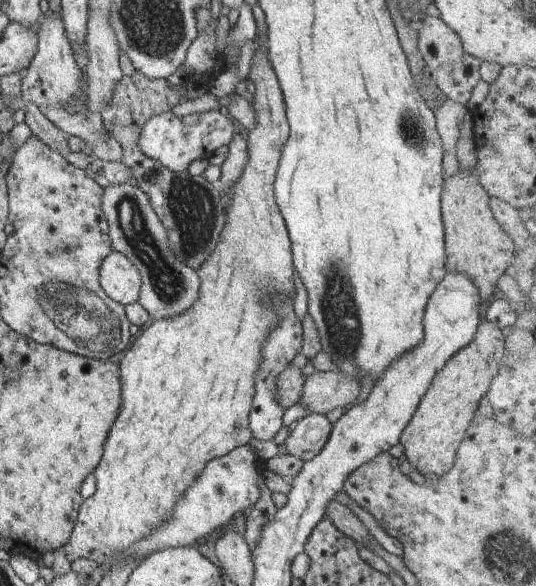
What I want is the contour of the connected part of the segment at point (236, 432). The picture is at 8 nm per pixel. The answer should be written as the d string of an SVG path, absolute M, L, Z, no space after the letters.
M258 37L255 38L255 45L257 46L257 49L252 57L251 61L251 68L250 73L248 74L248 77L251 78L251 80L255 84L255 93L254 93L254 99L251 104L251 106L254 108L255 115L255 128L253 128L252 131L249 131L245 134L246 137L246 143L248 146L248 153L249 153L249 160L247 163L247 166L243 169L243 174L239 177L239 180L235 183L235 186L230 191L230 197L231 202L230 205L227 207L227 210L225 210L225 221L222 233L221 233L221 240L219 240L219 244L217 244L217 248L215 248L215 252L201 264L201 268L198 268L197 274L200 278L200 289L199 289L199 296L198 299L195 301L195 304L191 305L191 308L189 310L186 310L184 313L181 313L180 315L177 315L176 317L171 317L169 319L161 319L158 321L154 321L149 328L147 328L141 336L137 339L133 339L131 344L128 346L128 348L125 350L123 355L119 357L118 363L120 366L119 372L120 372L120 385L121 385L121 406L117 415L117 418L113 421L113 426L109 429L107 438L105 439L103 448L103 456L100 460L100 463L97 465L97 468L94 470L94 476L96 478L96 490L95 493L92 494L92 496L86 498L81 502L80 511L78 512L78 519L76 520L74 529L72 530L70 539L66 542L66 545L64 546L64 550L66 552L66 557L71 564L73 562L77 562L81 559L85 559L88 561L93 561L94 563L97 563L98 565L107 565L110 561L112 561L115 557L120 555L121 553L124 553L132 544L135 544L137 541L140 541L142 538L148 537L150 534L153 534L153 531L155 529L158 529L162 523L165 521L168 521L172 517L172 512L174 511L174 506L177 504L177 501L185 494L185 491L195 482L195 479L197 478L197 475L205 468L205 465L214 458L225 456L226 454L229 454L232 450L235 450L237 447L247 445L249 442L251 442L251 438L253 438L253 433L251 432L250 426L249 426L249 413L252 409L252 400L254 397L254 386L255 386L255 377L257 369L259 368L259 365L262 363L262 355L260 354L260 350L262 347L262 342L266 339L266 336L268 335L268 332L277 324L280 323L280 313L277 313L276 306L277 304L274 302L274 300L271 300L269 302L269 292L285 292L283 296L279 296L279 299L282 299L283 297L291 297L293 300L295 298L296 290L295 286L293 286L293 260L291 260L291 242L289 242L289 234L287 234L287 228L285 228L285 221L283 218L283 215L281 214L281 211L279 210L275 195L274 195L274 182L276 181L276 172L279 166L280 156L282 155L283 147L285 146L285 143L287 142L288 136L290 135L290 124L288 123L287 117L286 117L286 108L285 108L285 101L284 96L282 93L282 90L280 89L280 84L278 83L278 78L276 77L276 74L274 73L273 67L270 65L267 52L263 53L263 48L261 48L258 45Z

